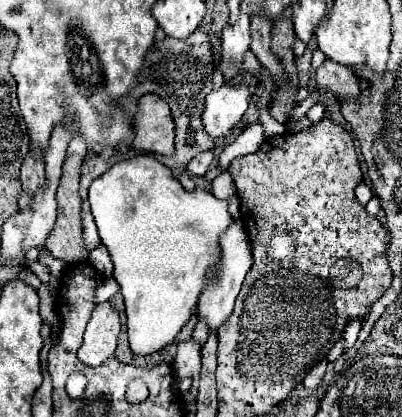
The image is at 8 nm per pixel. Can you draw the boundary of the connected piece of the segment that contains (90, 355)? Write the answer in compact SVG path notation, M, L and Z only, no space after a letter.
M97 304L87 324L83 344L77 352L79 362L87 366L99 366L107 358L111 358L117 348L119 328L119 314L111 308L111 304Z

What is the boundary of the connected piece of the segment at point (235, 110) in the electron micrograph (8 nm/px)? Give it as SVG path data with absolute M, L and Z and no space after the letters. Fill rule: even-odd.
M223 84L217 90L211 90L205 98L203 126L211 138L223 138L245 114L251 98L247 86Z

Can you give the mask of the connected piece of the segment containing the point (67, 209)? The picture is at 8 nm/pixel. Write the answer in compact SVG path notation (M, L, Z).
M69 156L63 164L63 176L57 188L57 222L51 230L49 244L45 244L55 258L67 264L75 264L85 250L81 238L81 198L77 194L81 162L83 160L77 156Z

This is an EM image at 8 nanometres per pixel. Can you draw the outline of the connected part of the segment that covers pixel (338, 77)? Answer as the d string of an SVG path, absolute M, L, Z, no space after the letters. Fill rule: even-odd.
M325 60L317 68L317 78L315 80L317 80L317 90L321 90L321 92L329 90L339 98L355 100L357 94L361 92L359 90L359 80L353 74L353 70L347 68L347 66L341 66L333 60Z

